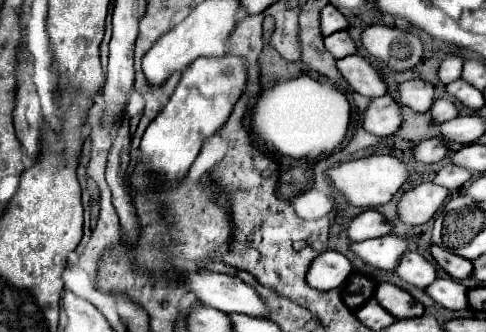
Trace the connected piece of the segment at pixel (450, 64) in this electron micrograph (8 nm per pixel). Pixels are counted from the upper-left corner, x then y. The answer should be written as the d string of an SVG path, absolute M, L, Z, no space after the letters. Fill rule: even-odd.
M448 56L442 64L440 64L440 70L438 70L438 78L442 84L450 84L454 80L460 78L462 74L462 64L464 60L460 56Z

